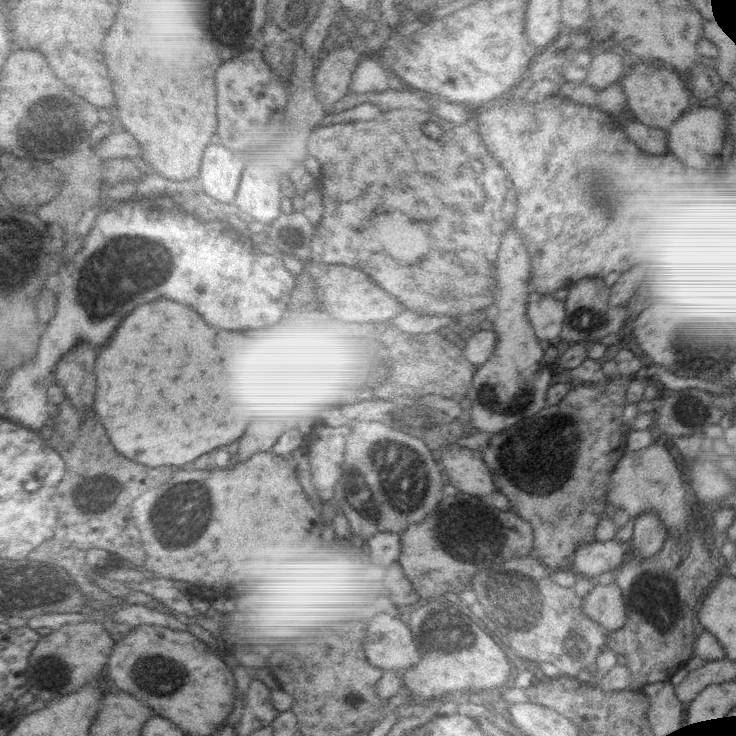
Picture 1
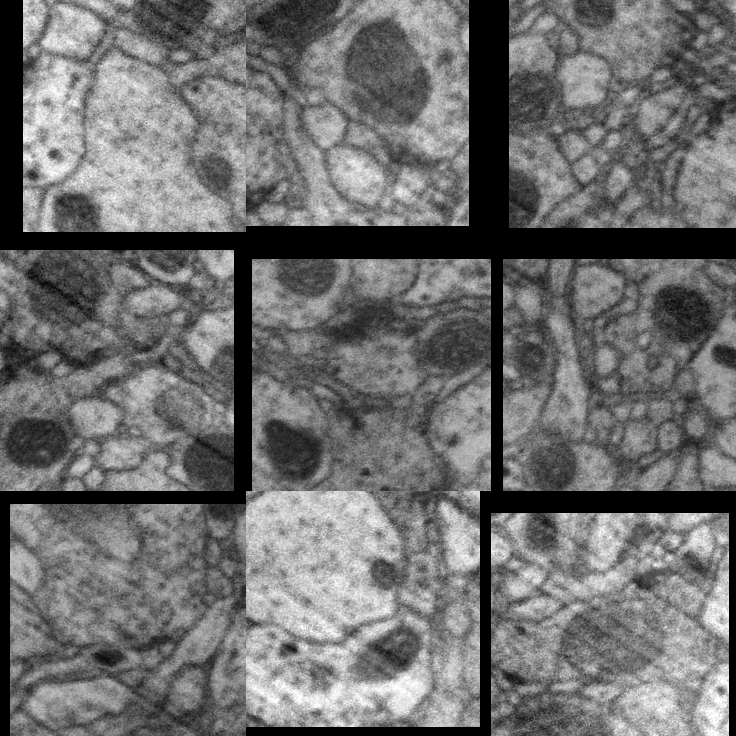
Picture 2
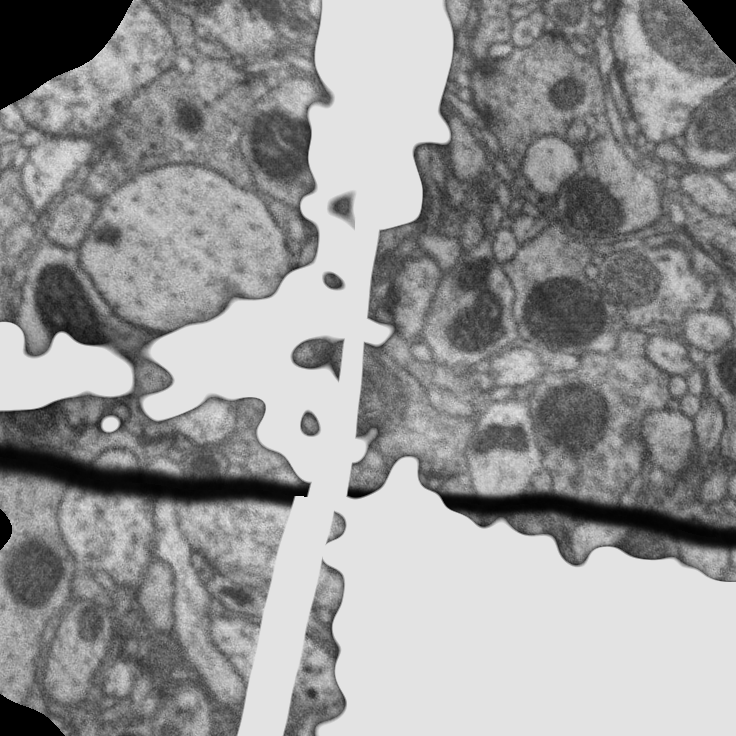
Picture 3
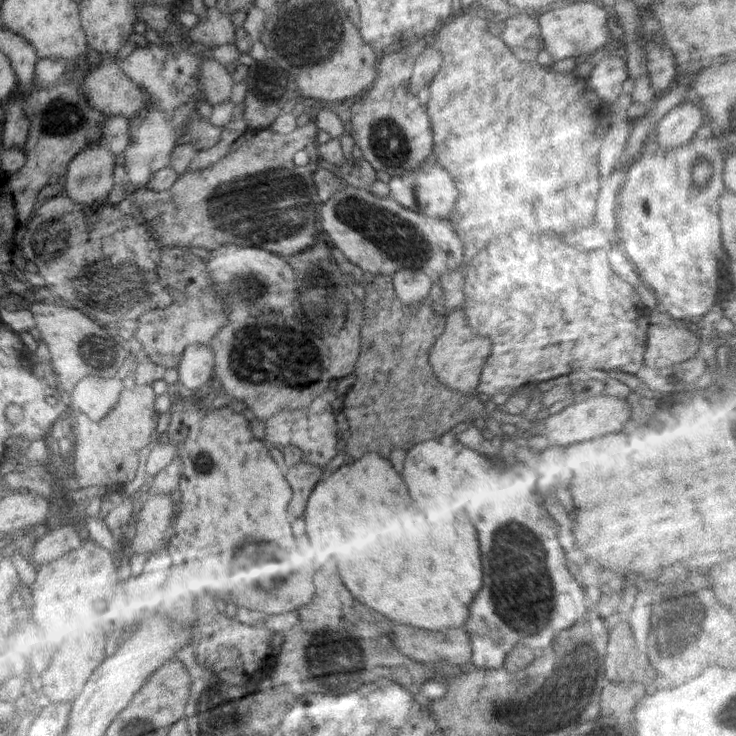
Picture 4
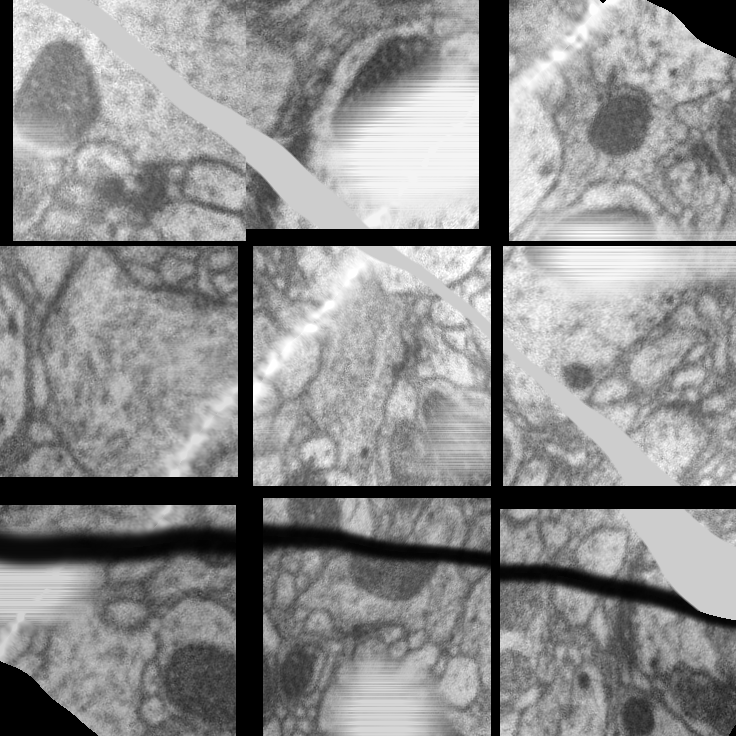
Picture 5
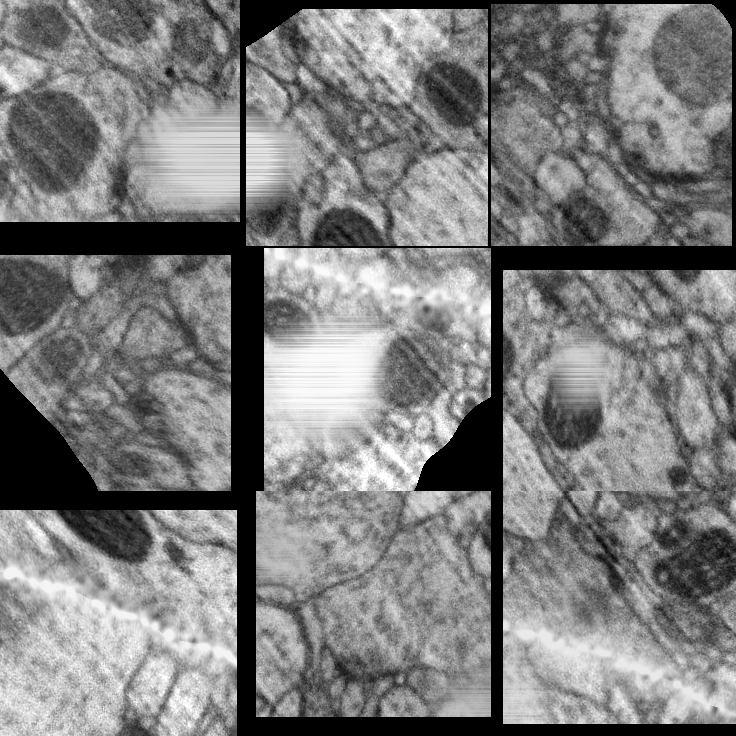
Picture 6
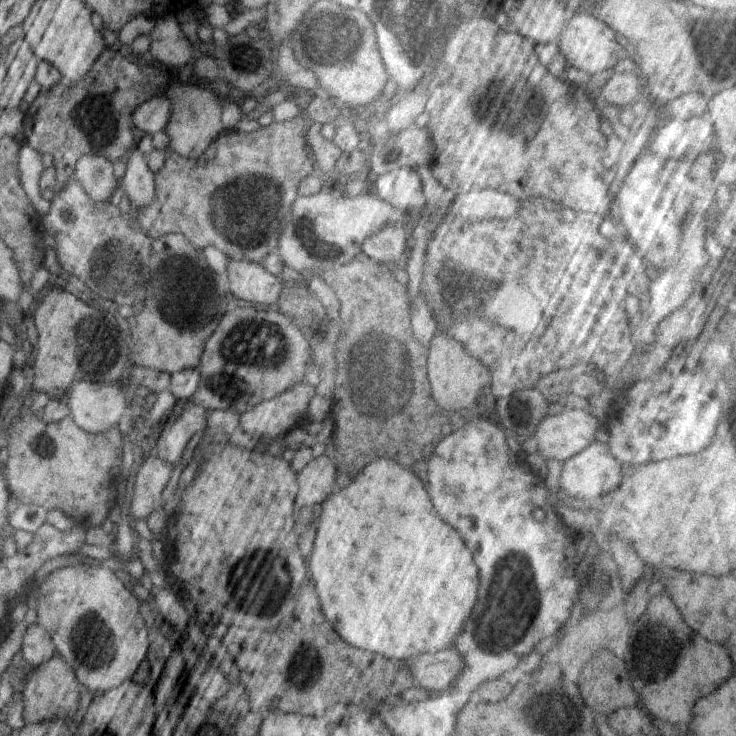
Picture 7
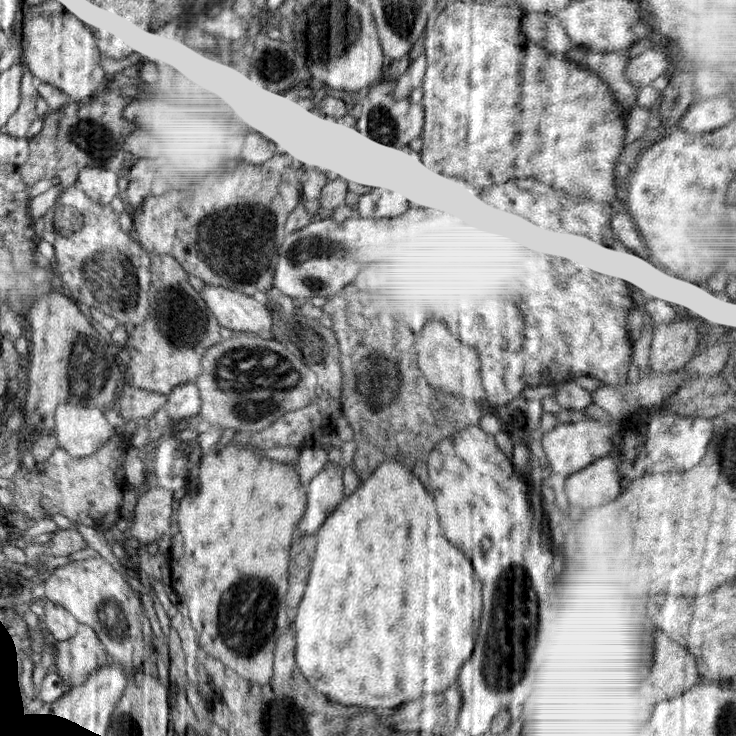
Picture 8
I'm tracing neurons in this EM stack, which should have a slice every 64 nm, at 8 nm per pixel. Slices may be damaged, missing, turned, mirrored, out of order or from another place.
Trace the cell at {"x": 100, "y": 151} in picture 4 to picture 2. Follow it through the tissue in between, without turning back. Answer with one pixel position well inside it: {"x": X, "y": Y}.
{"x": 93, "y": 418}

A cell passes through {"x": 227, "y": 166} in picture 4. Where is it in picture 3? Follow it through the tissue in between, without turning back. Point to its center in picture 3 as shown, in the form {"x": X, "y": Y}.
{"x": 586, "y": 420}

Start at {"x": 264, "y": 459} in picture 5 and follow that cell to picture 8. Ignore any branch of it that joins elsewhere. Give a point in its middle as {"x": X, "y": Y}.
{"x": 317, "y": 261}

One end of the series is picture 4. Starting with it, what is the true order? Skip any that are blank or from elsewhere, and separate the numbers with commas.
4, 5, 6, 8, 1, 7, 3, 2

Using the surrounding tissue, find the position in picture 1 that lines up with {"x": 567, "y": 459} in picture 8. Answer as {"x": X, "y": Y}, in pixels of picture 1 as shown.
{"x": 250, "y": 193}

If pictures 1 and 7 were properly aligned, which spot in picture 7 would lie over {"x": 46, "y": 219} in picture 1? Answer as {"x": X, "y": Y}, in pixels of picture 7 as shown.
{"x": 569, "y": 673}

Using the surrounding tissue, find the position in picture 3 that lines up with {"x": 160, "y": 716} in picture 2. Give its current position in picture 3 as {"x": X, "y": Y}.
{"x": 174, "y": 630}

